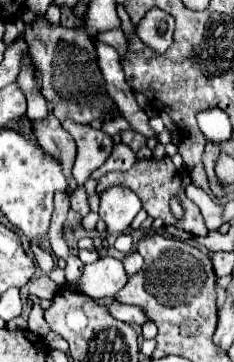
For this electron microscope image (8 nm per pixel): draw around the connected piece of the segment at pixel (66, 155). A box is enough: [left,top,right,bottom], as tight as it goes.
[32,112,78,194]

